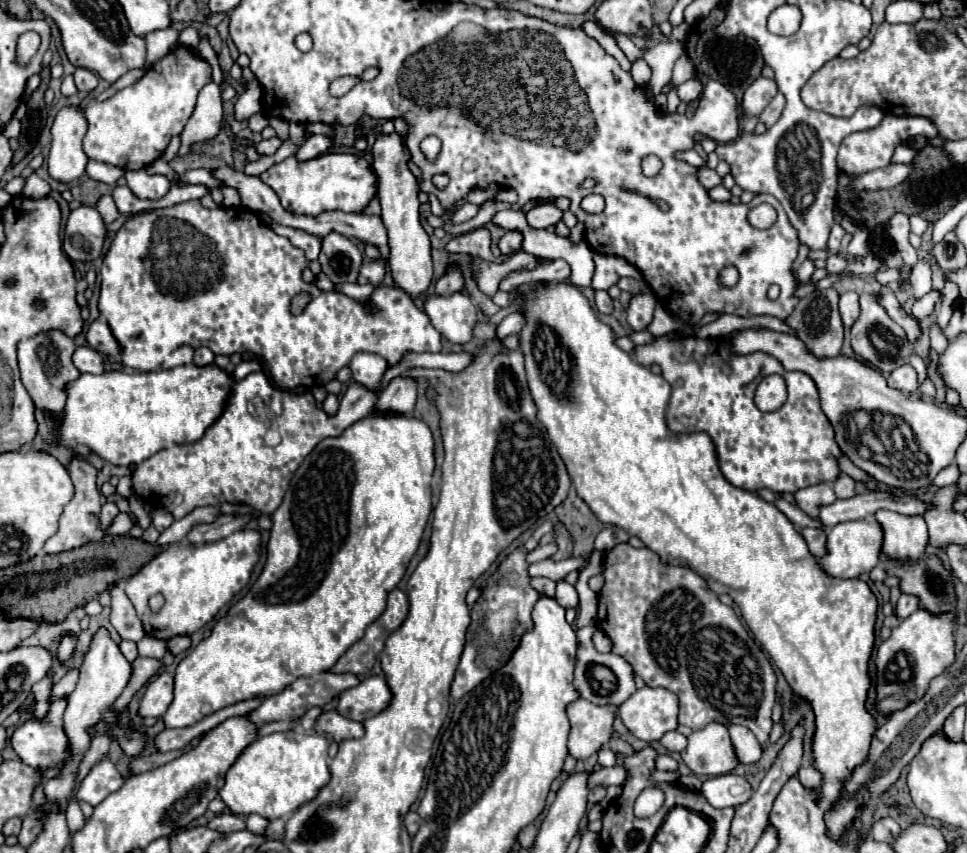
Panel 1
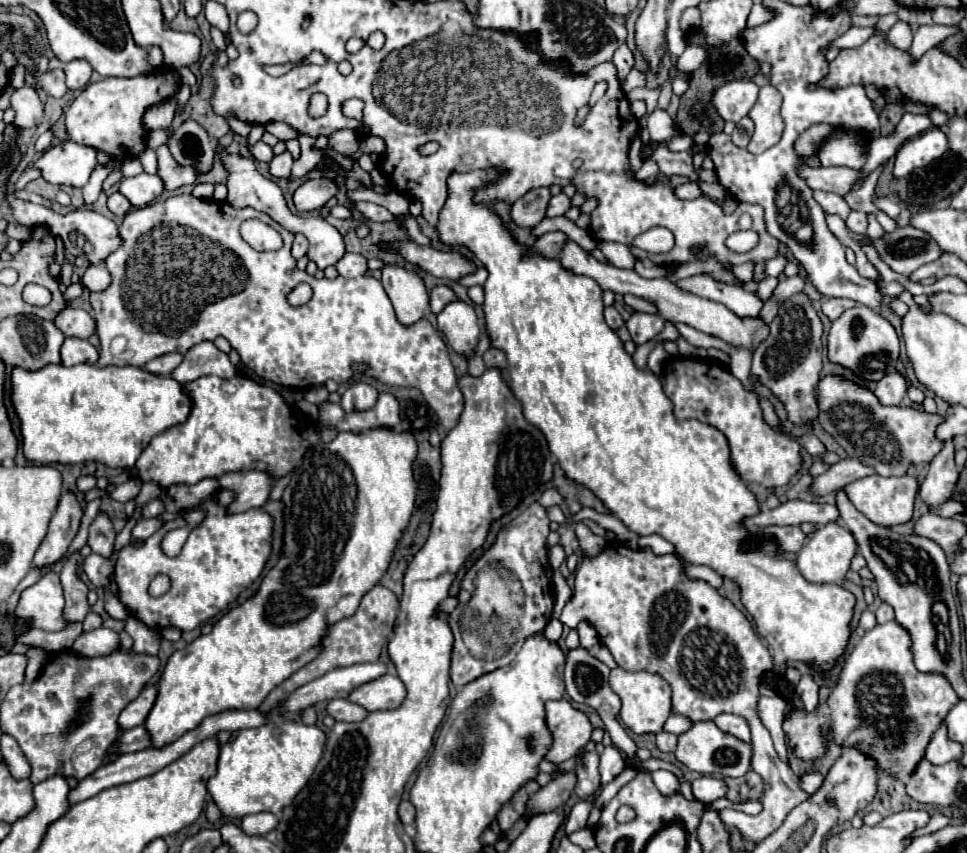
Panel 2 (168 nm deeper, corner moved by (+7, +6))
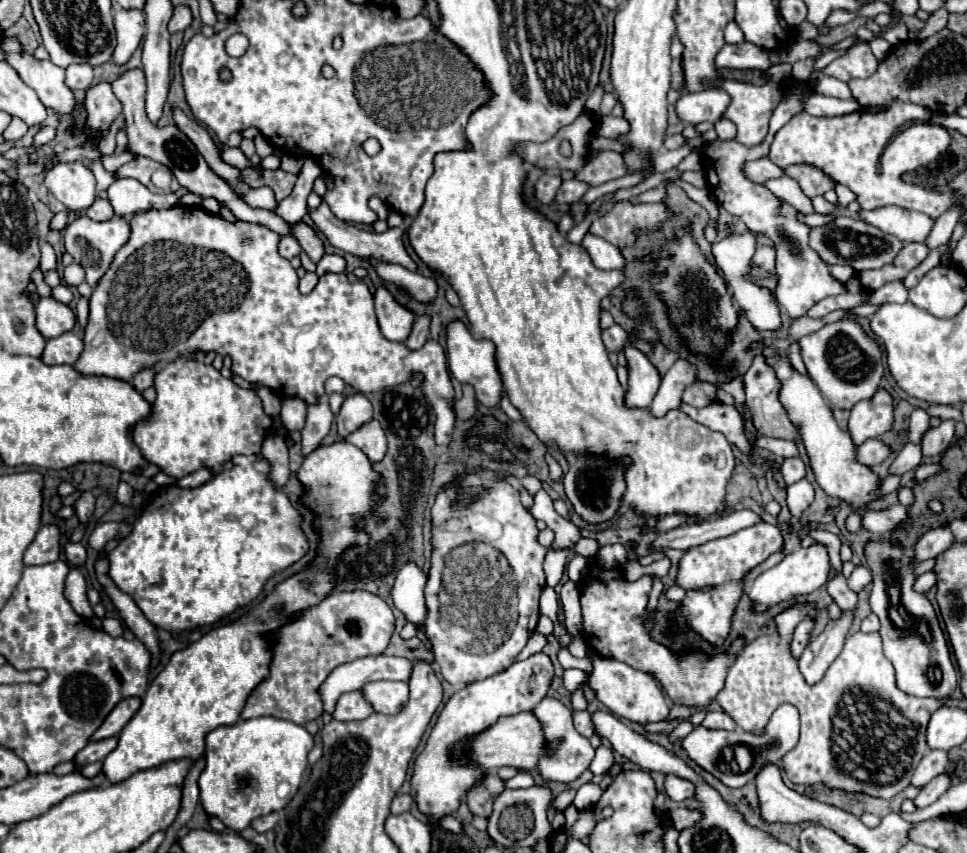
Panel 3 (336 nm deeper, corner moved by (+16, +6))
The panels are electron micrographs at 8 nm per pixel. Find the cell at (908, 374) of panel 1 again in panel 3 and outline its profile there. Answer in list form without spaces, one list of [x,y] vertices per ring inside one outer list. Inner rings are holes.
[[[878,389],[872,399],[864,399],[852,407],[848,431],[854,445],[870,437],[878,437],[892,427],[892,395],[886,389]]]

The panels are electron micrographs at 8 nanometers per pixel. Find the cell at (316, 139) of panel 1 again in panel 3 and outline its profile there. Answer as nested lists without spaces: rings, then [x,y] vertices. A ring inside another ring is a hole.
[[[224,147],[222,149],[222,159],[226,161],[226,163],[230,163],[230,165],[234,165],[234,167],[238,167],[238,169],[244,169],[244,167],[252,167],[252,169],[260,169],[260,165],[254,165],[238,147],[234,147],[234,149],[228,149],[228,147]]]

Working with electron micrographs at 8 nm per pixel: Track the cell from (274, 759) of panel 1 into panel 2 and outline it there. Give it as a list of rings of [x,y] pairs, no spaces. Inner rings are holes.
[[[295,721],[265,723],[257,729],[239,729],[219,749],[217,773],[207,781],[215,805],[227,819],[251,813],[281,813],[313,775],[325,747],[325,733],[315,725]]]

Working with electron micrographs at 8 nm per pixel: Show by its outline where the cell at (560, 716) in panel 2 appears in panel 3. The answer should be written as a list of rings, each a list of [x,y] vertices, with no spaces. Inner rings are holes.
[[[532,711],[502,717],[488,731],[472,737],[466,743],[470,745],[472,761],[478,763],[480,767],[484,767],[486,771],[494,771],[494,769],[500,769],[504,765],[534,771],[538,767],[540,757],[552,753],[552,749],[548,745],[548,739],[544,739],[544,727],[540,727],[540,719],[536,719],[536,715],[532,715]]]

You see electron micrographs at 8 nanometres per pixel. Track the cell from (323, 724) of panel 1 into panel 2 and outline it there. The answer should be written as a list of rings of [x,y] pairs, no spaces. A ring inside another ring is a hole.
[[[333,699],[327,705],[327,713],[335,717],[335,721],[361,721],[369,715],[367,709],[349,701],[349,699]]]

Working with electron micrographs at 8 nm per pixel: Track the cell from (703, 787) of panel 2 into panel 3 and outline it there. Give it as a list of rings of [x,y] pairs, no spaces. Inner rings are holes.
[[[666,775],[664,791],[672,801],[686,801],[696,797],[696,787],[692,787],[688,779],[680,779],[678,775]]]

